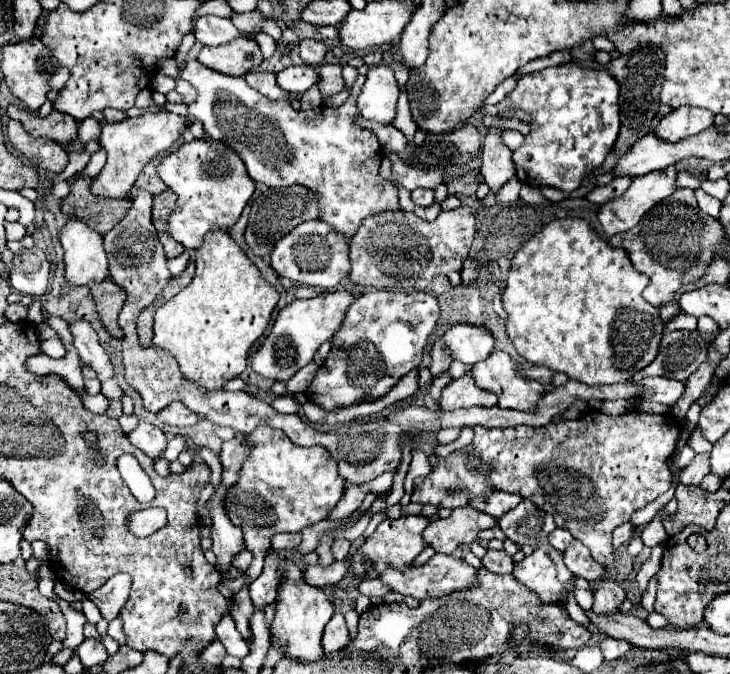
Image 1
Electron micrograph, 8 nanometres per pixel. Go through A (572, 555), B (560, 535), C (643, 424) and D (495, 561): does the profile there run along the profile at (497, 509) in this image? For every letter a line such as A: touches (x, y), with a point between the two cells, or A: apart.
A: apart
B: apart
C: touches (508, 492)
D: apart

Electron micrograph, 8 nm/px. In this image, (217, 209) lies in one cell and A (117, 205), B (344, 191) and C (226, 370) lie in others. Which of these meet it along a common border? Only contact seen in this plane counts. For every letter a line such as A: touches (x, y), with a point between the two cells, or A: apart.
A: apart
B: touches (238, 155)
C: touches (207, 233)

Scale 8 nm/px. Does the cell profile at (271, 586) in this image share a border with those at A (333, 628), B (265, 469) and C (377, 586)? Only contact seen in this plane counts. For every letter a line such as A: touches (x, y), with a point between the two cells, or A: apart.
A: apart
B: touches (262, 567)
C: apart

